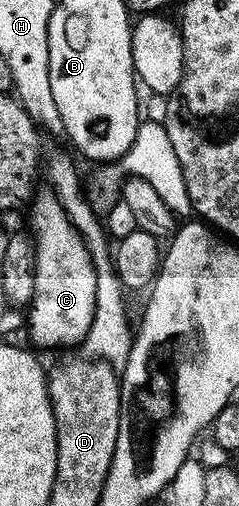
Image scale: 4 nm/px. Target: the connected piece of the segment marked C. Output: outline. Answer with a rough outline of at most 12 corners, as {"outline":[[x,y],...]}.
{"outline":[[52,191],[29,215],[30,341],[84,344],[95,259]]}

